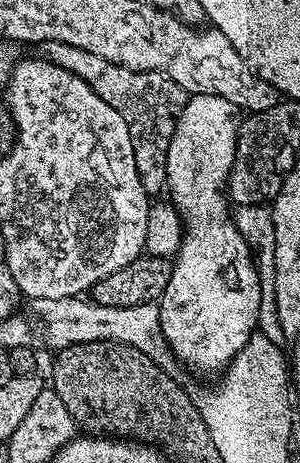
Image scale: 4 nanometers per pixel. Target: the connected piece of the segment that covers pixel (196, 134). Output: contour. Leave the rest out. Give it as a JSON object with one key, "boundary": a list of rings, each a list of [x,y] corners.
{"boundary":[[[196,93],[188,96],[177,119],[173,139],[169,139],[165,189],[168,194],[171,192],[169,200],[183,223],[183,242],[173,258],[169,287],[165,287],[158,302],[161,331],[176,362],[183,364],[184,361],[199,373],[211,373],[214,369],[223,371],[234,362],[241,347],[245,347],[252,333],[256,332],[258,307],[261,306],[260,266],[241,231],[235,226],[233,209],[229,204],[229,182],[240,124],[241,110],[238,105],[221,95]]]}

